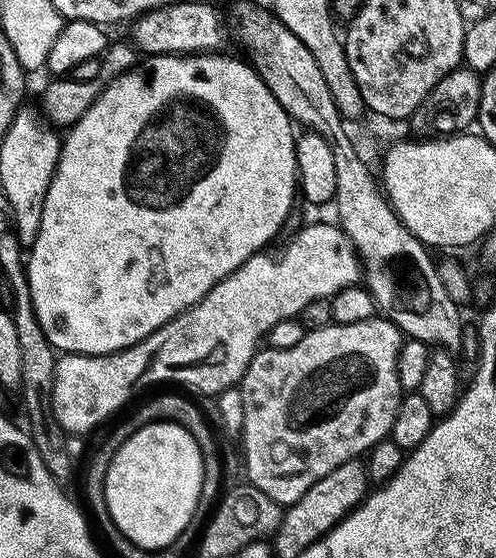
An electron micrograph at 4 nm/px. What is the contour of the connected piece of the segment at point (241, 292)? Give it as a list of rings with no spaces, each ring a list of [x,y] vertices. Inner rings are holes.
[[[332,225],[309,226],[299,231],[286,244],[285,250],[278,254],[256,254],[230,278],[223,279],[199,305],[186,310],[174,322],[168,322],[161,330],[144,338],[130,350],[121,350],[117,354],[66,354],[58,357],[53,406],[54,414],[65,433],[69,436],[88,436],[112,414],[119,413],[141,385],[157,386],[160,382],[174,382],[177,386],[190,386],[201,394],[212,396],[220,396],[224,390],[240,387],[245,373],[249,371],[249,365],[253,363],[259,347],[268,339],[275,324],[300,319],[301,313],[311,304],[319,300],[331,300],[339,292],[349,291],[362,281],[363,267],[357,257],[357,250],[340,225]]]

